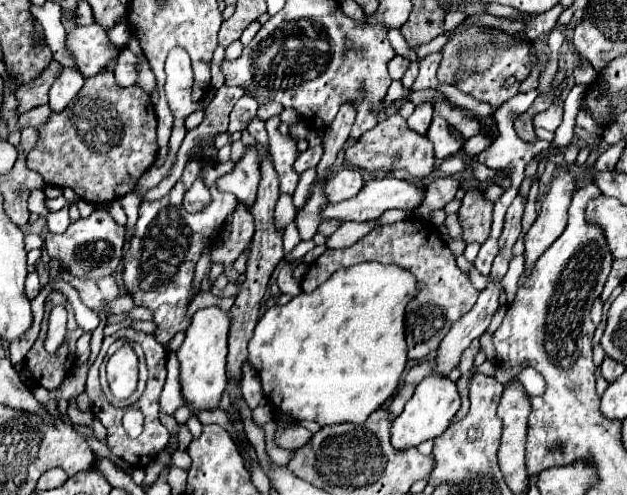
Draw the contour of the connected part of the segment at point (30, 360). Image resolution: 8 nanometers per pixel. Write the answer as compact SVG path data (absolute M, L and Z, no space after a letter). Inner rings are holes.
M58 290L50 292L46 298L46 306L44 306L44 320L42 320L42 330L38 340L34 342L34 346L30 348L24 366L30 370L32 378L36 384L48 388L48 390L56 390L62 380L66 378L66 374L70 372L70 368L76 362L76 340L82 336L80 326L74 320L74 310L70 306L70 302L66 300L66 296ZM54 306L66 306L68 310L68 326L66 326L66 338L62 342L62 346L54 352L48 354L44 350L44 338L46 338L46 328L48 328L48 314Z

